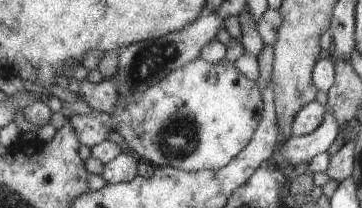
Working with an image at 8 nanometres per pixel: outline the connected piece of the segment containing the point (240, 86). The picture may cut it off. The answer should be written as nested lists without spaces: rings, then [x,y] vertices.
[[[196,58],[177,67],[149,88],[141,92],[117,95],[111,111],[112,127],[126,140],[139,160],[163,168],[170,166],[185,172],[217,170],[231,163],[251,143],[262,121],[265,103],[260,87],[254,80],[246,79],[229,59],[207,62]]]

